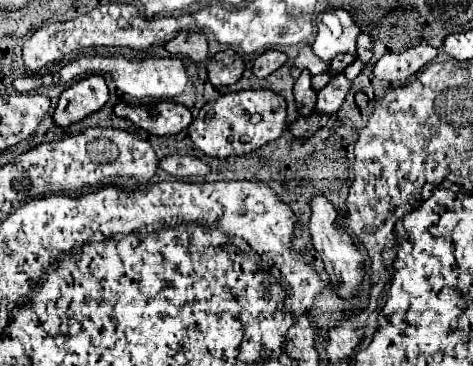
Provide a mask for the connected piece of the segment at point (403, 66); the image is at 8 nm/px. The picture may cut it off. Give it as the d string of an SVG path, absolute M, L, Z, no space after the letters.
M415 46L411 50L399 52L399 54L385 54L373 68L373 74L379 80L387 82L403 82L407 76L421 70L425 64L429 64L437 56L437 50L433 46Z

